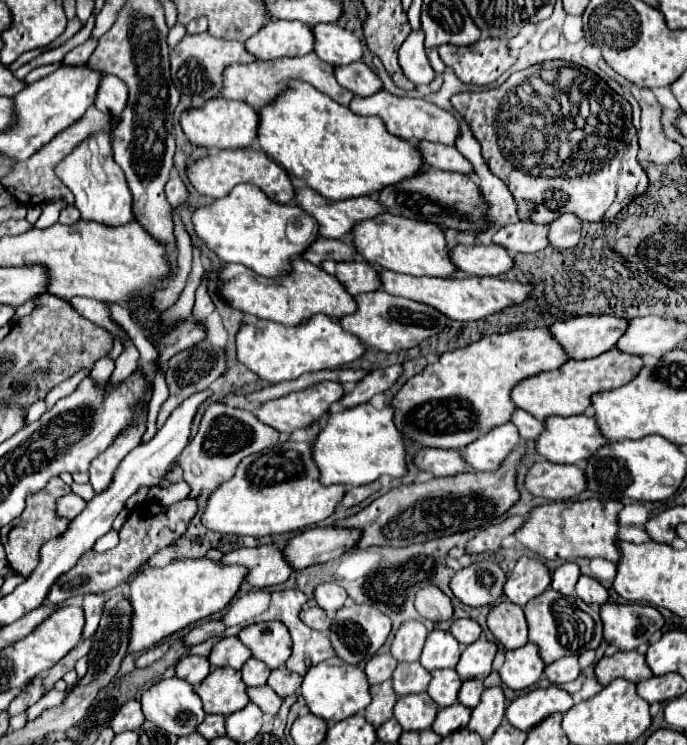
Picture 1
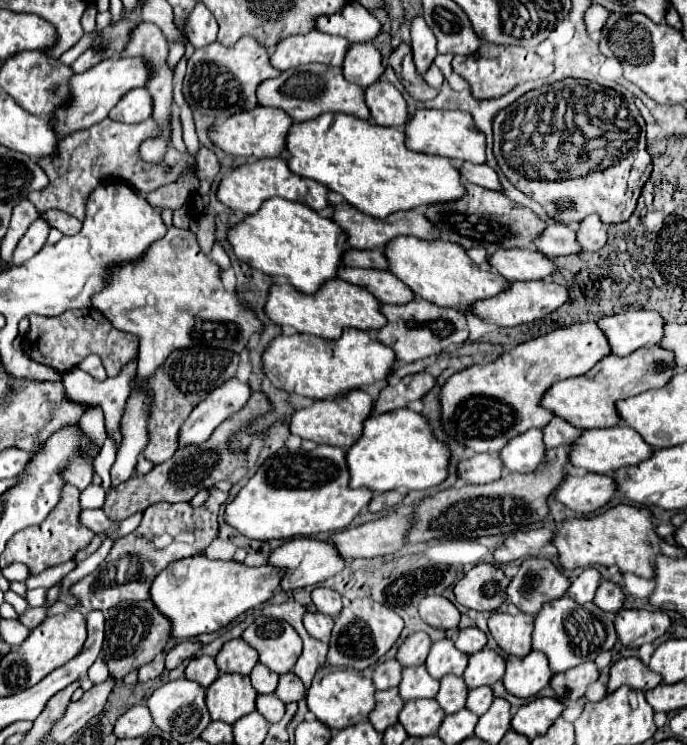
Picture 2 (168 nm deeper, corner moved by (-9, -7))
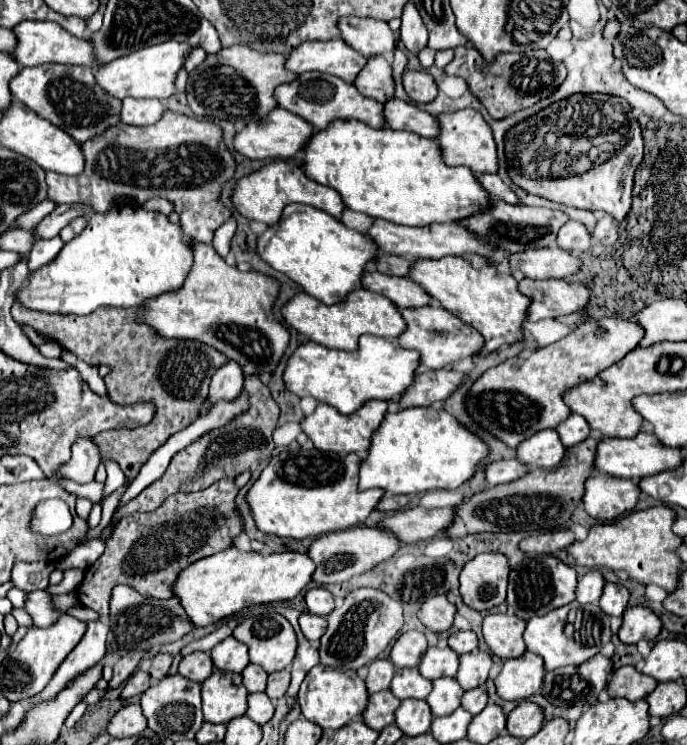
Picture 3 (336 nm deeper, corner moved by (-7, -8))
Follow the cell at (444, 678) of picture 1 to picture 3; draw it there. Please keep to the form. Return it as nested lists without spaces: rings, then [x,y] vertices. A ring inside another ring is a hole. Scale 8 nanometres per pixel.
[[[439,678],[433,682],[433,690],[427,696],[427,704],[433,710],[433,716],[449,716],[461,706],[463,688],[455,678]]]

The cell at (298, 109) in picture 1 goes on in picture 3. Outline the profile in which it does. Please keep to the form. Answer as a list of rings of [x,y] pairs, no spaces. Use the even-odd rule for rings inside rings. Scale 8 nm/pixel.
[[[337,120],[329,124],[329,128],[313,134],[305,146],[305,174],[323,186],[335,188],[347,208],[371,218],[389,220],[393,224],[431,226],[443,222],[461,222],[477,212],[491,210],[491,194],[481,186],[481,182],[477,182],[477,176],[469,168],[447,166],[441,158],[439,142],[403,130],[375,130],[359,120]]]

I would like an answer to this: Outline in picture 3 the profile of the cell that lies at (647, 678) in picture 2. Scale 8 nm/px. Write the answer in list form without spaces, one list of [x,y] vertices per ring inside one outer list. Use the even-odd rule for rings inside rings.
[[[623,666],[613,672],[607,692],[611,698],[627,698],[629,702],[647,698],[657,686],[657,680],[637,672],[633,666]]]

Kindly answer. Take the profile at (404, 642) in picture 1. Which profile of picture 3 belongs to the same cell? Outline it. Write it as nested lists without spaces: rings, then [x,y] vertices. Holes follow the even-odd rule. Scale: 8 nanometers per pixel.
[[[411,630],[397,638],[391,648],[391,660],[397,668],[411,668],[417,666],[427,650],[427,640],[421,632]]]

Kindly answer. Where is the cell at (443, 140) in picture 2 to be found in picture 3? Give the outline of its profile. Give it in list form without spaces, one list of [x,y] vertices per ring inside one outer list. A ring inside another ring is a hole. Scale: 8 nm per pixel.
[[[465,108],[451,114],[439,114],[441,124],[441,136],[437,142],[443,150],[443,160],[447,166],[467,166],[475,174],[497,174],[499,160],[497,160],[497,144],[493,140],[489,124],[483,120],[483,116],[477,110]]]

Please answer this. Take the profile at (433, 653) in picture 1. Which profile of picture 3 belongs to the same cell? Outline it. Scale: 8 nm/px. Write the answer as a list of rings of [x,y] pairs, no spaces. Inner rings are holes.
[[[427,648],[421,658],[419,672],[429,680],[437,680],[441,676],[455,676],[457,666],[459,656],[451,648]]]

